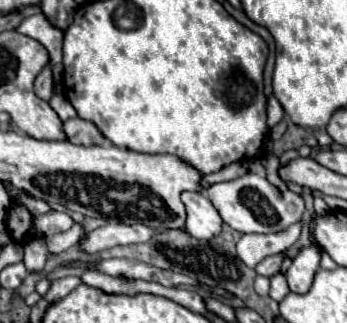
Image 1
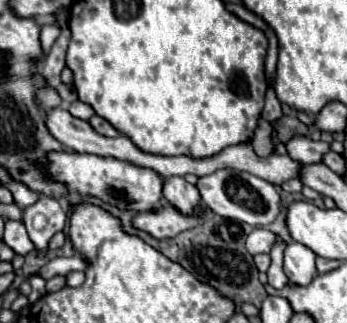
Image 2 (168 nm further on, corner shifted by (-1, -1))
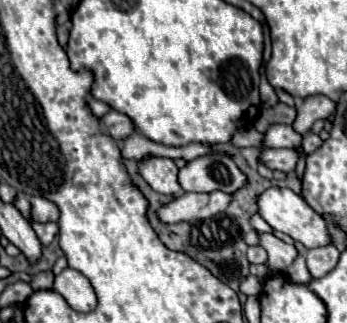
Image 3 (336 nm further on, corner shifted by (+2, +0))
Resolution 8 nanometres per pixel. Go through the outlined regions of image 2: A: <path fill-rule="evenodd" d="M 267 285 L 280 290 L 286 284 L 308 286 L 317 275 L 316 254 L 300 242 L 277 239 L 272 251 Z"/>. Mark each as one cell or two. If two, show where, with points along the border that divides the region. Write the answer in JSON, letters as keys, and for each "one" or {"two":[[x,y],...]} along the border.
{"A":{"two":[[287,243],[283,250],[282,268],[289,282]]}}

